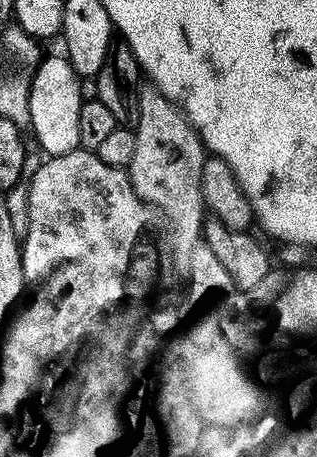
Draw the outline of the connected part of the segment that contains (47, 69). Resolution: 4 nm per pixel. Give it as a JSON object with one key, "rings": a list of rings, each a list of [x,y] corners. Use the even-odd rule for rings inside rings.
{"rings":[[[45,57],[33,73],[29,96],[29,125],[43,153],[60,156],[79,149],[78,115],[82,104],[80,77],[67,57]]]}

